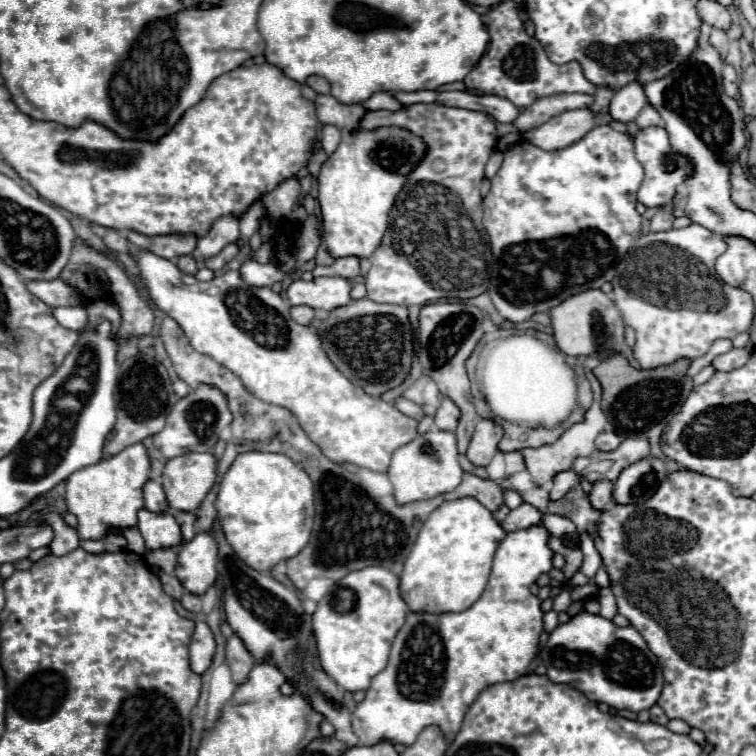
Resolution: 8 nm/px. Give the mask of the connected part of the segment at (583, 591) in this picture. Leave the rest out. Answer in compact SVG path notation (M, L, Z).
M583 585L583 587L575 587L573 591L571 591L571 599L579 599L579 601L583 601L583 599L589 599L589 597L595 597L597 595L597 587L595 585Z

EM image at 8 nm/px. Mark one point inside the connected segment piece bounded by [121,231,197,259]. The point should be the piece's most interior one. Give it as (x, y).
(168, 246)

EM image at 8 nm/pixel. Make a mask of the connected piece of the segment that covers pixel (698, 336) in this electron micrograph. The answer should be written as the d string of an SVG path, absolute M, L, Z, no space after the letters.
M691 223L683 229L669 229L663 233L647 233L641 235L625 259L617 265L619 271L613 283L613 301L621 311L623 323L635 331L637 343L633 347L633 355L643 369L655 369L663 365L671 365L681 357L697 359L703 357L713 341L717 339L735 339L739 333L749 331L755 305L747 291L729 287L715 273L715 259L725 251L725 241L701 227Z

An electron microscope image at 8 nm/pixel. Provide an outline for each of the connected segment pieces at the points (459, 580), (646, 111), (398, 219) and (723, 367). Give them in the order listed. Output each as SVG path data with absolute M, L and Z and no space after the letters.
M471 497L437 507L423 523L401 573L399 591L409 611L439 615L469 609L487 585L491 561L503 537L503 527L479 501Z
M645 105L645 107L643 107L643 111L637 115L635 123L639 125L639 129L645 129L645 127L659 127L659 125L663 125L659 113L657 113L651 105Z
M417 103L417 105L403 105L399 111L367 111L361 121L359 121L359 127L357 131L375 131L379 127L403 127L403 129L409 129L413 135L421 137L425 147L427 147L427 153L425 153L425 159L421 159L421 163L409 173L401 193L397 195L395 199L395 207L391 209L389 213L389 229L383 237L383 243L381 247L371 255L371 269L365 277L365 287L367 287L367 297L371 301L377 301L377 303L393 303L393 305L425 305L429 301L437 301L437 299L471 299L471 297L477 297L481 293L487 291L487 285L489 285L489 275L487 275L487 267L491 265L491 251L489 251L489 235L483 227L483 199L481 199L481 181L483 181L483 169L485 169L485 163L489 159L489 155L493 153L495 149L495 143L499 139L497 135L497 125L495 121L485 115L485 113L479 113L479 111L469 111L469 109L459 109L459 107L441 107L441 103Z
M731 349L719 357L713 359L713 367L717 371L731 371L731 369L737 369L737 367L743 367L749 359L749 353L747 349Z

